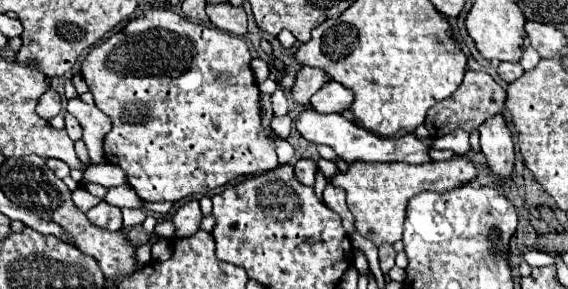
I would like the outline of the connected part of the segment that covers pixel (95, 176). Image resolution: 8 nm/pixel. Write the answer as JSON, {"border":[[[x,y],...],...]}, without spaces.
{"border":[[[99,163],[99,165],[89,165],[83,171],[83,177],[79,183],[83,183],[83,185],[99,183],[103,187],[117,187],[117,185],[127,185],[127,177],[117,165]]]}

